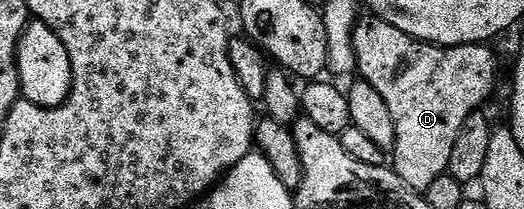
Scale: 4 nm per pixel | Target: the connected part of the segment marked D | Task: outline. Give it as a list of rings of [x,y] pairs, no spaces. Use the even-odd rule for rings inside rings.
[[[363,16],[355,23],[353,48],[358,77],[381,92],[381,100],[393,116],[397,132],[394,171],[411,190],[425,192],[437,176],[447,173],[453,144],[457,144],[465,120],[483,108],[495,90],[499,66],[492,47],[434,46],[393,28],[384,18]]]

